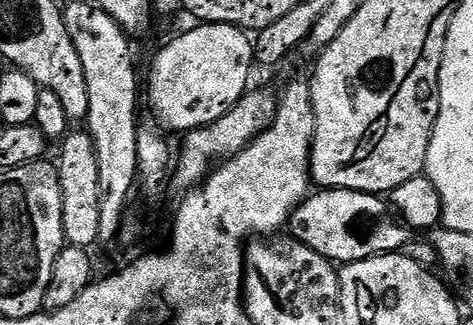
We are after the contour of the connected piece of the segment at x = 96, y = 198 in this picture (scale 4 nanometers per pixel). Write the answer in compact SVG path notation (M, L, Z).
M67 132L60 142L56 168L62 192L62 235L66 245L90 249L99 244L100 235L100 163L96 163L96 147L89 132Z

